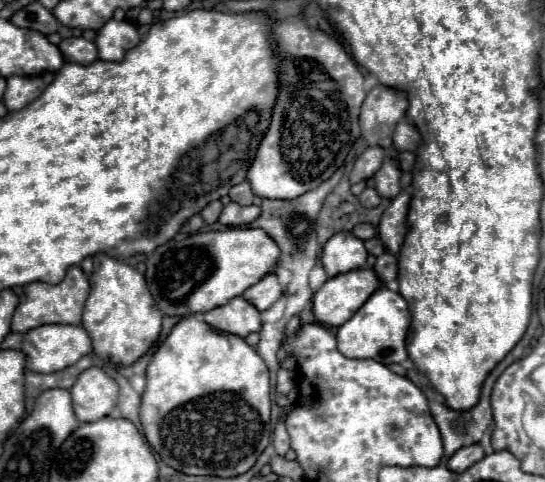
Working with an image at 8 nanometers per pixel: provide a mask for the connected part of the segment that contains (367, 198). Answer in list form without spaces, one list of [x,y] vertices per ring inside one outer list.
[[[366,188],[366,190],[358,196],[358,200],[360,200],[360,204],[362,204],[364,208],[376,208],[376,206],[380,206],[380,202],[382,202],[380,194],[378,194],[374,188]]]

